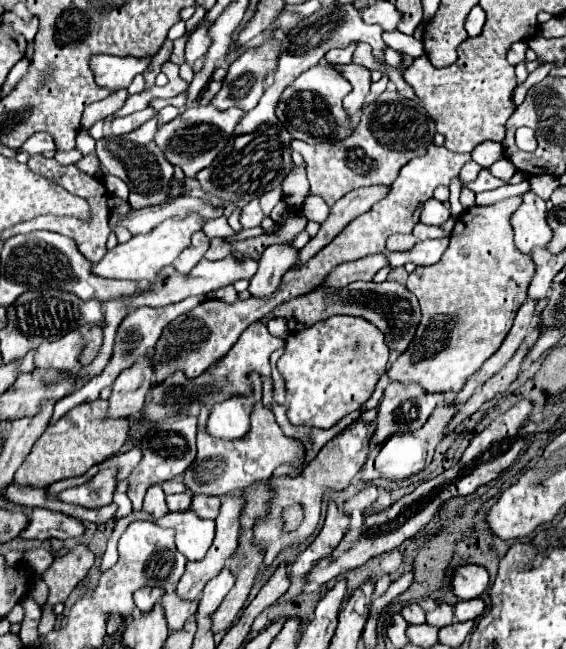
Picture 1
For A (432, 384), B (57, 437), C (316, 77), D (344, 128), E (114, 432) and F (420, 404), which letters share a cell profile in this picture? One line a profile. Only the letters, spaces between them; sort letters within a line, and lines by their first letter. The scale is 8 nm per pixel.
A
B E
C D
F

